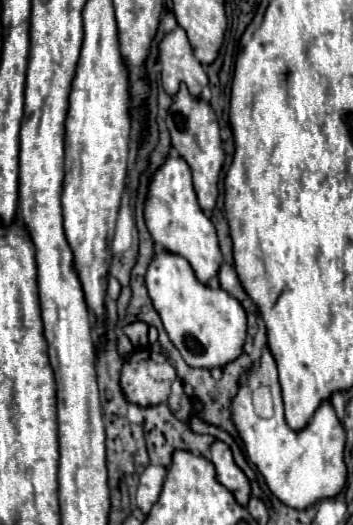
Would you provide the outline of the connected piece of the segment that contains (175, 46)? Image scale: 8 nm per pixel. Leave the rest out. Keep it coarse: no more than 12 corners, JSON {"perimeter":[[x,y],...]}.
{"perimeter":[[181,26],[159,42],[161,82],[175,96],[185,82],[195,98],[209,82]]}

